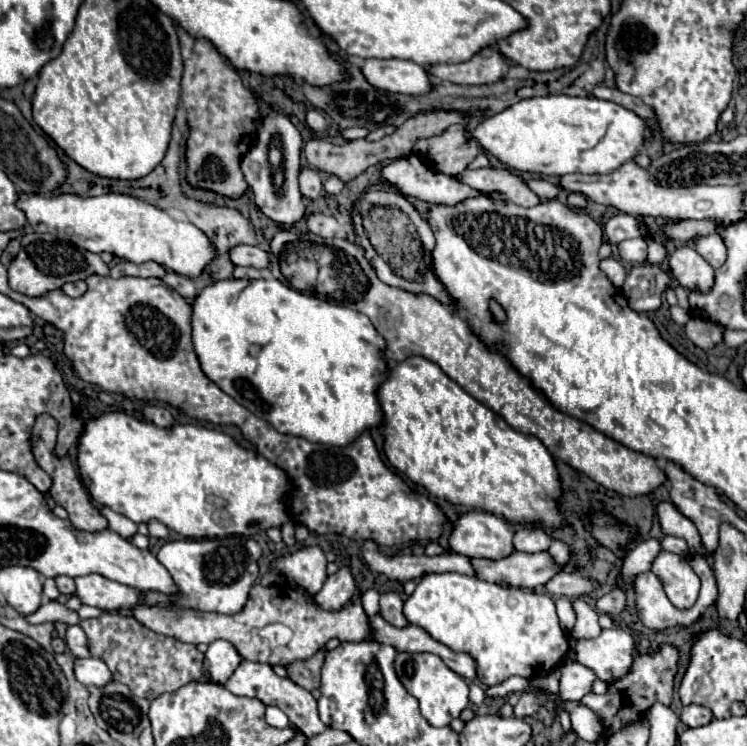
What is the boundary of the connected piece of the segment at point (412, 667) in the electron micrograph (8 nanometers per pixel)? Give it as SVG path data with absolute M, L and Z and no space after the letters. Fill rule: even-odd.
M398 653L394 659L394 669L406 691L418 699L420 713L432 727L450 725L450 721L456 719L470 703L466 681L432 653Z

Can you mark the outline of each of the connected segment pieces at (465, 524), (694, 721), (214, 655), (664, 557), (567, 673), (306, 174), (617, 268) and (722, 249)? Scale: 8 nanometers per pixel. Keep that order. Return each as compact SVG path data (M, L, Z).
M468 511L460 513L452 523L452 533L448 537L450 551L466 557L508 557L512 553L512 533L514 529L492 513Z
M688 705L682 709L680 713L680 719L686 727L702 727L702 725L708 725L714 717L712 717L712 711L706 709L706 707L700 707L700 705Z
M218 639L208 645L208 651L204 655L204 671L210 675L212 683L224 685L240 661L242 657L236 653L236 649L228 641Z
M662 551L652 565L652 573L662 581L668 599L678 609L694 605L700 591L700 579L682 555Z
M564 663L560 667L560 689L558 689L558 697L562 703L566 701L580 701L586 693L590 693L592 681L596 679L596 675L580 665L580 663Z
M306 167L300 171L300 191L310 201L316 201L322 195L322 179L316 169Z
M608 257L608 259L604 259L604 261L600 263L600 269L606 273L606 277L608 277L618 289L622 287L624 277L626 277L626 269L624 269L622 263L618 263L618 261L614 261L612 257Z
M708 235L708 237L700 237L696 241L696 251L714 267L718 269L724 263L726 257L726 245L722 241L720 235Z

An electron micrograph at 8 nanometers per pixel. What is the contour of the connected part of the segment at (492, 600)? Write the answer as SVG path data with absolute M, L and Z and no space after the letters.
M428 573L416 585L416 591L404 603L404 617L410 625L422 627L432 639L440 641L452 651L468 653L476 661L476 677L484 685L496 685L512 675L532 679L534 675L556 669L568 653L568 633L562 631L554 601L546 593L534 593L528 589L512 589L496 583L480 581L476 577L460 573Z

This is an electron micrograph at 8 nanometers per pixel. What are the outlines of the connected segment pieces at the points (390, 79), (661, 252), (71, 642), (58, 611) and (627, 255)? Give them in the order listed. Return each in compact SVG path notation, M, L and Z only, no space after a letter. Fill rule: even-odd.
M366 59L362 65L364 77L378 89L404 95L424 95L432 89L428 69L402 59Z
M652 239L650 243L648 243L648 263L662 263L664 259L666 259L666 255L668 255L668 251L666 251L666 245L662 243L662 241L656 241L656 239Z
M68 627L68 631L66 631L66 645L76 657L90 657L88 637L82 631L82 627Z
M46 601L44 605L40 605L40 609L32 615L26 617L30 623L44 623L44 621L50 621L50 623L58 623L58 621L64 621L68 625L76 625L80 619L78 619L78 613L70 611L66 605L58 603L58 601Z
M640 237L638 239L626 239L618 245L618 253L624 261L628 261L632 265L638 265L638 263L644 261L644 259L638 259L638 257L646 257L646 241L640 239Z

